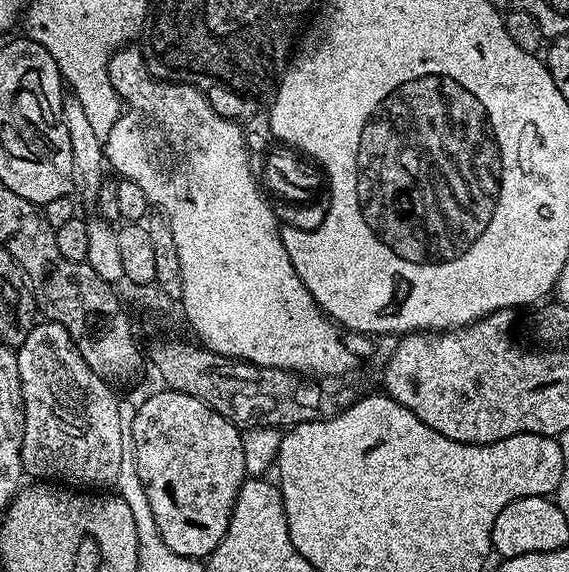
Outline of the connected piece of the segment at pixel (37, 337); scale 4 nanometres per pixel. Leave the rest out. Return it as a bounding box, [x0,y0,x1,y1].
[17,322,125,490]

